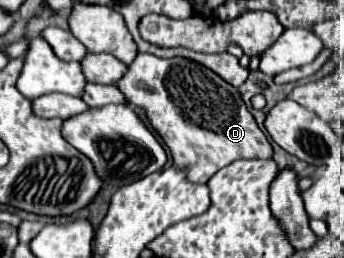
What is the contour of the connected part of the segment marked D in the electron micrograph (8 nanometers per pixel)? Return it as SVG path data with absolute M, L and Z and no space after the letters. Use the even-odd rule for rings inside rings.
M139 53L129 65L127 75L117 83L117 87L127 95L129 103L145 109L151 125L163 137L163 143L169 147L173 163L185 165L189 169L191 181L195 183L207 183L219 169L223 169L235 159L269 159L273 155L271 143L257 127L253 115L247 111L241 93L201 63L195 63L185 57L161 59L151 53Z

